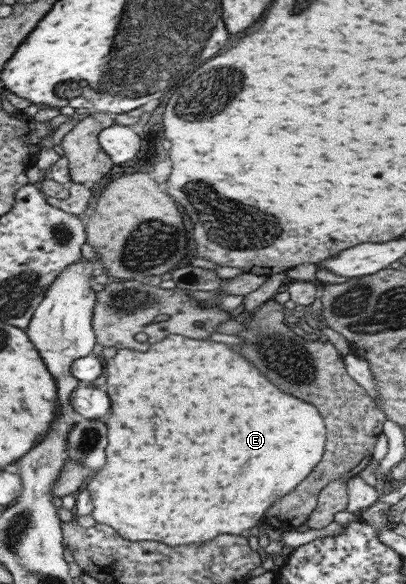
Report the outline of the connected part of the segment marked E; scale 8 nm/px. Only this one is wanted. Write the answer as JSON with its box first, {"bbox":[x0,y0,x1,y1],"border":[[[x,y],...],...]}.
{"bbox":[83,334,326,547],"border":[[[170,334],[160,343],[154,343],[144,353],[132,349],[119,349],[112,359],[106,360],[106,393],[110,397],[110,411],[112,417],[108,419],[108,449],[106,449],[106,469],[96,473],[96,477],[86,480],[83,489],[90,492],[92,500],[91,516],[99,524],[110,526],[120,537],[128,541],[158,541],[170,547],[176,545],[190,545],[190,543],[204,543],[214,539],[216,535],[240,535],[242,531],[254,527],[258,519],[270,509],[270,505],[290,493],[302,479],[312,471],[312,467],[320,461],[324,453],[326,437],[323,417],[316,413],[314,405],[308,405],[300,399],[294,399],[274,385],[270,385],[248,361],[244,361],[238,353],[222,343],[202,341],[202,339],[186,339],[180,334]]]}

